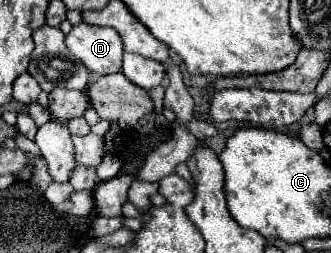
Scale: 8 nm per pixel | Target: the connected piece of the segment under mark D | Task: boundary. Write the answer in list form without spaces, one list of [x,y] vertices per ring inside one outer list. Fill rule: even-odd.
[[[81,22],[67,34],[65,44],[93,74],[103,76],[121,72],[123,46],[121,36],[113,28]]]

